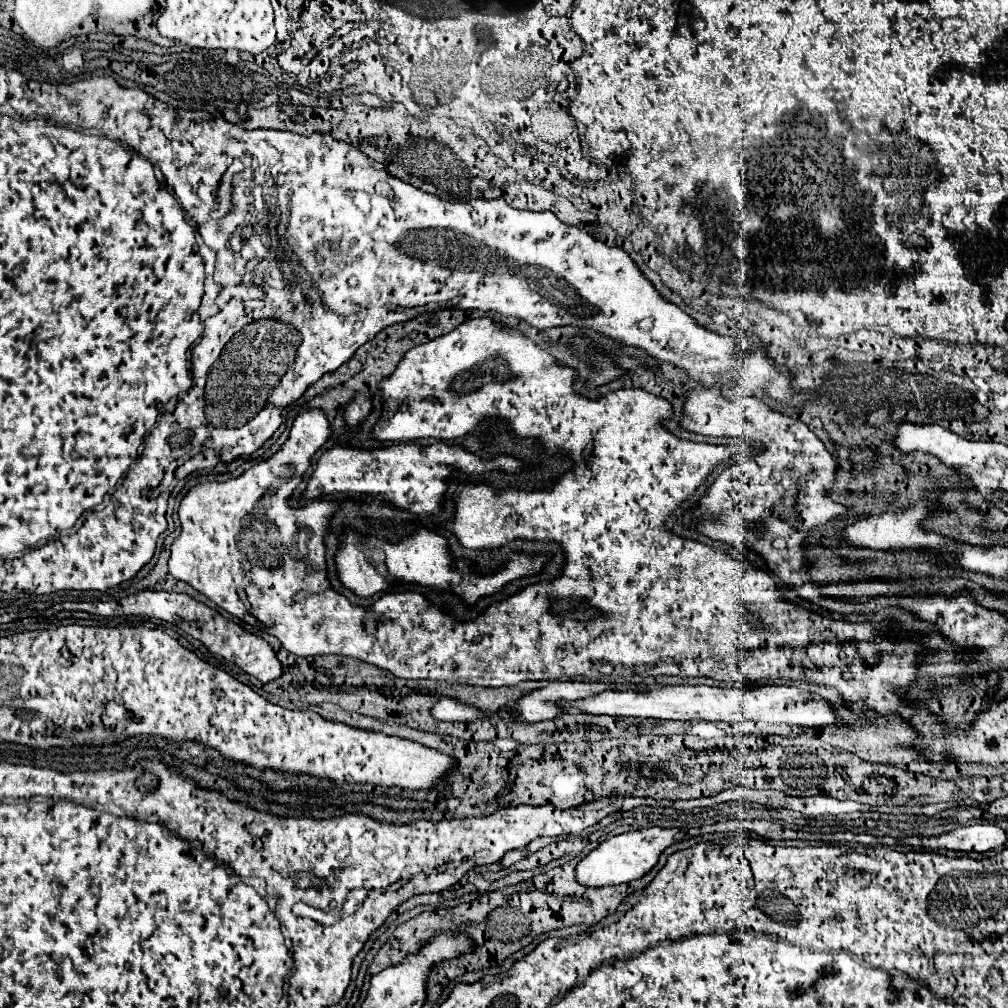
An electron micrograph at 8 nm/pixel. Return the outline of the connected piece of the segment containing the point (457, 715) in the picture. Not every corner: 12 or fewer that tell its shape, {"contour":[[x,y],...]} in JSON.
{"contour":[[442,698],[432,712],[438,720],[476,720],[478,708]]}

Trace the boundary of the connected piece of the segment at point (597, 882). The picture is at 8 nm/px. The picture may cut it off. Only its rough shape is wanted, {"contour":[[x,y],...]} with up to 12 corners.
{"contour":[[686,832],[612,836],[576,866],[584,886],[642,878]]}

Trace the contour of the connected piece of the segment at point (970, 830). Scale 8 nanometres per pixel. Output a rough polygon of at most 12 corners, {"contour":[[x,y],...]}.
{"contour":[[996,824],[922,838],[924,848],[988,852],[1006,844]]}

